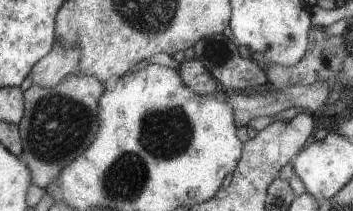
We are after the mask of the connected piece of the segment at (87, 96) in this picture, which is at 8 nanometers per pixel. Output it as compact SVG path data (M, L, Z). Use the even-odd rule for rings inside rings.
M69 74L57 85L43 87L32 84L23 92L25 111L17 124L24 142L20 157L33 172L36 186L45 189L58 176L62 167L81 155L96 138L100 128L98 105L106 87L94 76Z

